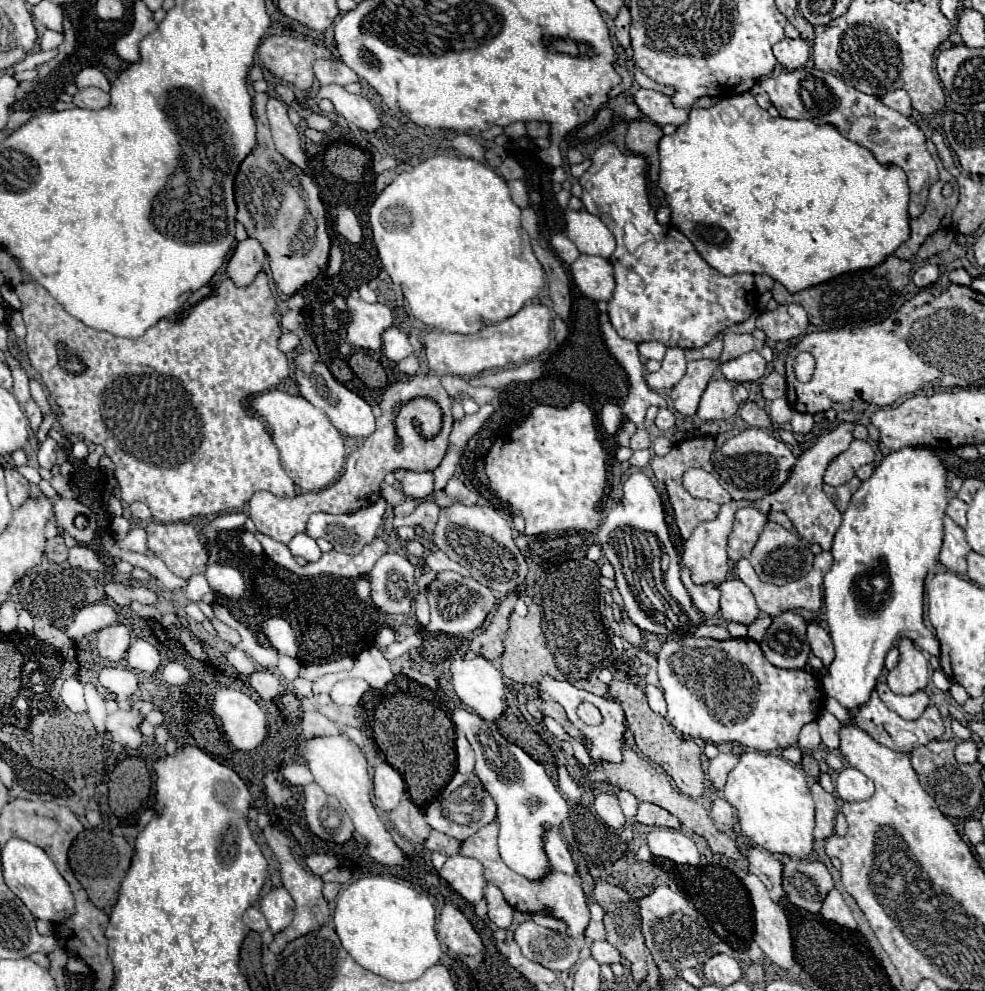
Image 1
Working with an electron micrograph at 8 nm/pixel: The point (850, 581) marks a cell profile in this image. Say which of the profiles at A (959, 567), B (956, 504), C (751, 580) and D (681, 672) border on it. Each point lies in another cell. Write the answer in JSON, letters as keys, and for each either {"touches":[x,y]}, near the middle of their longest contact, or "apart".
{"A":{"touches":[942,539]},"B":{"touches":[947,506]},"C":{"touches":[823,578]},"D":{"touches":[821,688]}}

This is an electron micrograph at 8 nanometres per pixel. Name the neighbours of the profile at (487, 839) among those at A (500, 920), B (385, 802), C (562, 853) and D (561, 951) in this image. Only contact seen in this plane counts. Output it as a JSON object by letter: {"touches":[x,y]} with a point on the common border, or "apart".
{"A":{"touches":[502,894]},"B":"apart","C":{"touches":[563,871]},"D":{"touches":[570,935]}}

